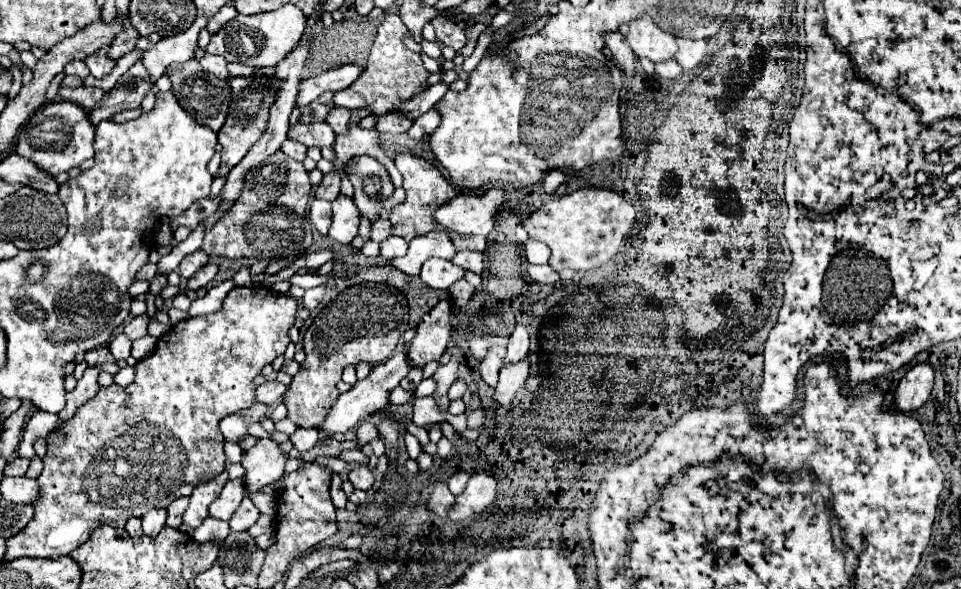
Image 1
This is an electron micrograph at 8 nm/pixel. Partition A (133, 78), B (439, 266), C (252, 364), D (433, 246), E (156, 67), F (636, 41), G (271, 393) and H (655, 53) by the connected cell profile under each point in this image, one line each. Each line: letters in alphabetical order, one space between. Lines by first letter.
A
B
C
D
E
F H
G

